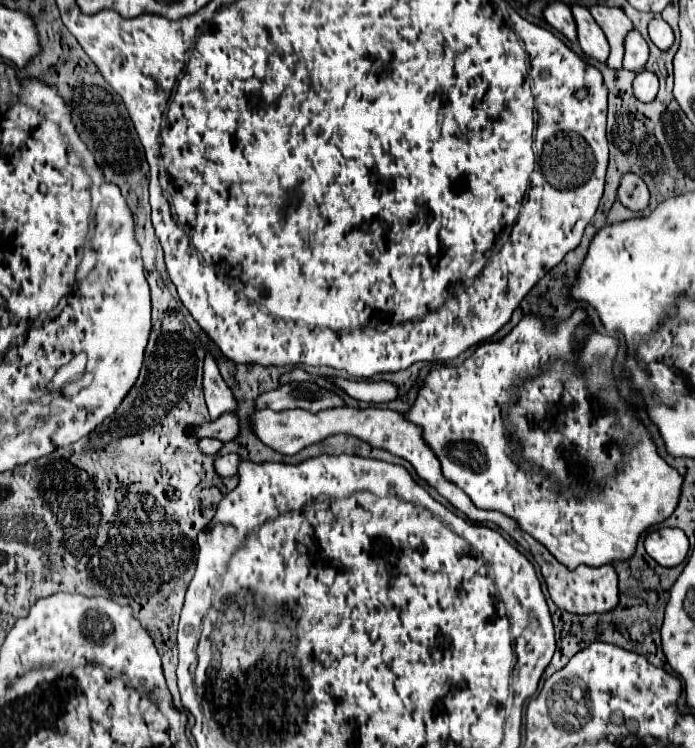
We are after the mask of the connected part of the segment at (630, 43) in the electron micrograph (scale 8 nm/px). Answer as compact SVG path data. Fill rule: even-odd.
M634 29L628 33L626 37L626 55L624 55L624 69L630 71L642 71L646 61L648 61L648 43L644 41L644 37Z

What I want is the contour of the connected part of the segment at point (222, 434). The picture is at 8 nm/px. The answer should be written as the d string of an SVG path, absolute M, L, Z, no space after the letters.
M226 413L216 421L204 423L200 427L196 427L196 435L202 437L216 437L220 441L232 441L236 435L240 433L240 419L236 413Z

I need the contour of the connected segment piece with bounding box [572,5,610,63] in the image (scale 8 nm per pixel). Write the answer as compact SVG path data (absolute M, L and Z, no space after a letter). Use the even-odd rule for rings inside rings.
M572 5L572 13L574 13L576 25L578 25L578 43L584 51L584 55L588 55L600 63L606 63L610 47L608 47L608 41L604 39L604 33L598 27L598 23L592 19L590 11L582 5Z

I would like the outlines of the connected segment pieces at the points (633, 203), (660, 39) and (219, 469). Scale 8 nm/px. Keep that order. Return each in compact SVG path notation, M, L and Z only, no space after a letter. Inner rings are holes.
M626 173L620 181L620 189L618 189L618 199L622 201L622 205L626 205L628 209L642 213L648 203L650 203L650 193L646 183L632 173Z
M654 17L654 19L650 21L650 25L648 25L648 35L650 35L652 43L654 43L658 49L662 49L662 51L670 49L672 43L674 43L674 31L672 31L672 27L670 27L664 19L660 19L660 17Z
M236 453L222 455L216 459L216 473L222 477L232 477L238 473L238 463L240 463L240 455Z

